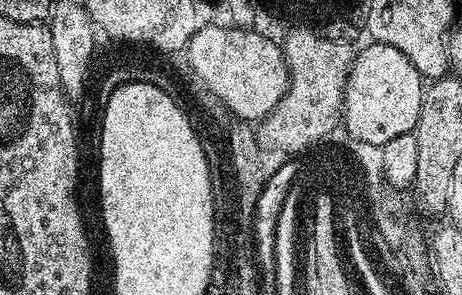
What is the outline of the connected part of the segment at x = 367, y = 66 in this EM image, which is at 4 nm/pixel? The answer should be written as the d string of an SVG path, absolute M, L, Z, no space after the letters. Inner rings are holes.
M374 42L368 45L360 52L358 49L351 61L351 75L347 77L347 89L343 91L341 124L350 139L382 149L389 138L415 131L425 80L413 62L396 47Z

